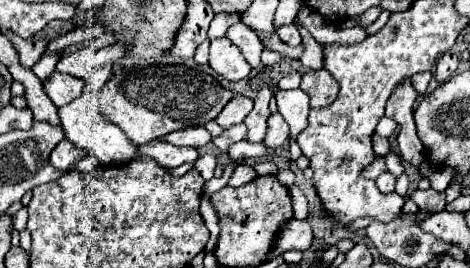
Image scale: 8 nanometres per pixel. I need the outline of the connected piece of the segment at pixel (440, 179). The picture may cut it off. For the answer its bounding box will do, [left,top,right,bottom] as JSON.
[431,167,453,191]

